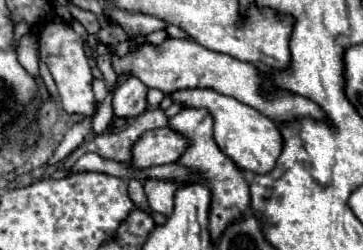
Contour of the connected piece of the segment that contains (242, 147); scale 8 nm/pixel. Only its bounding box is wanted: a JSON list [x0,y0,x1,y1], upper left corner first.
[169,89,283,173]

